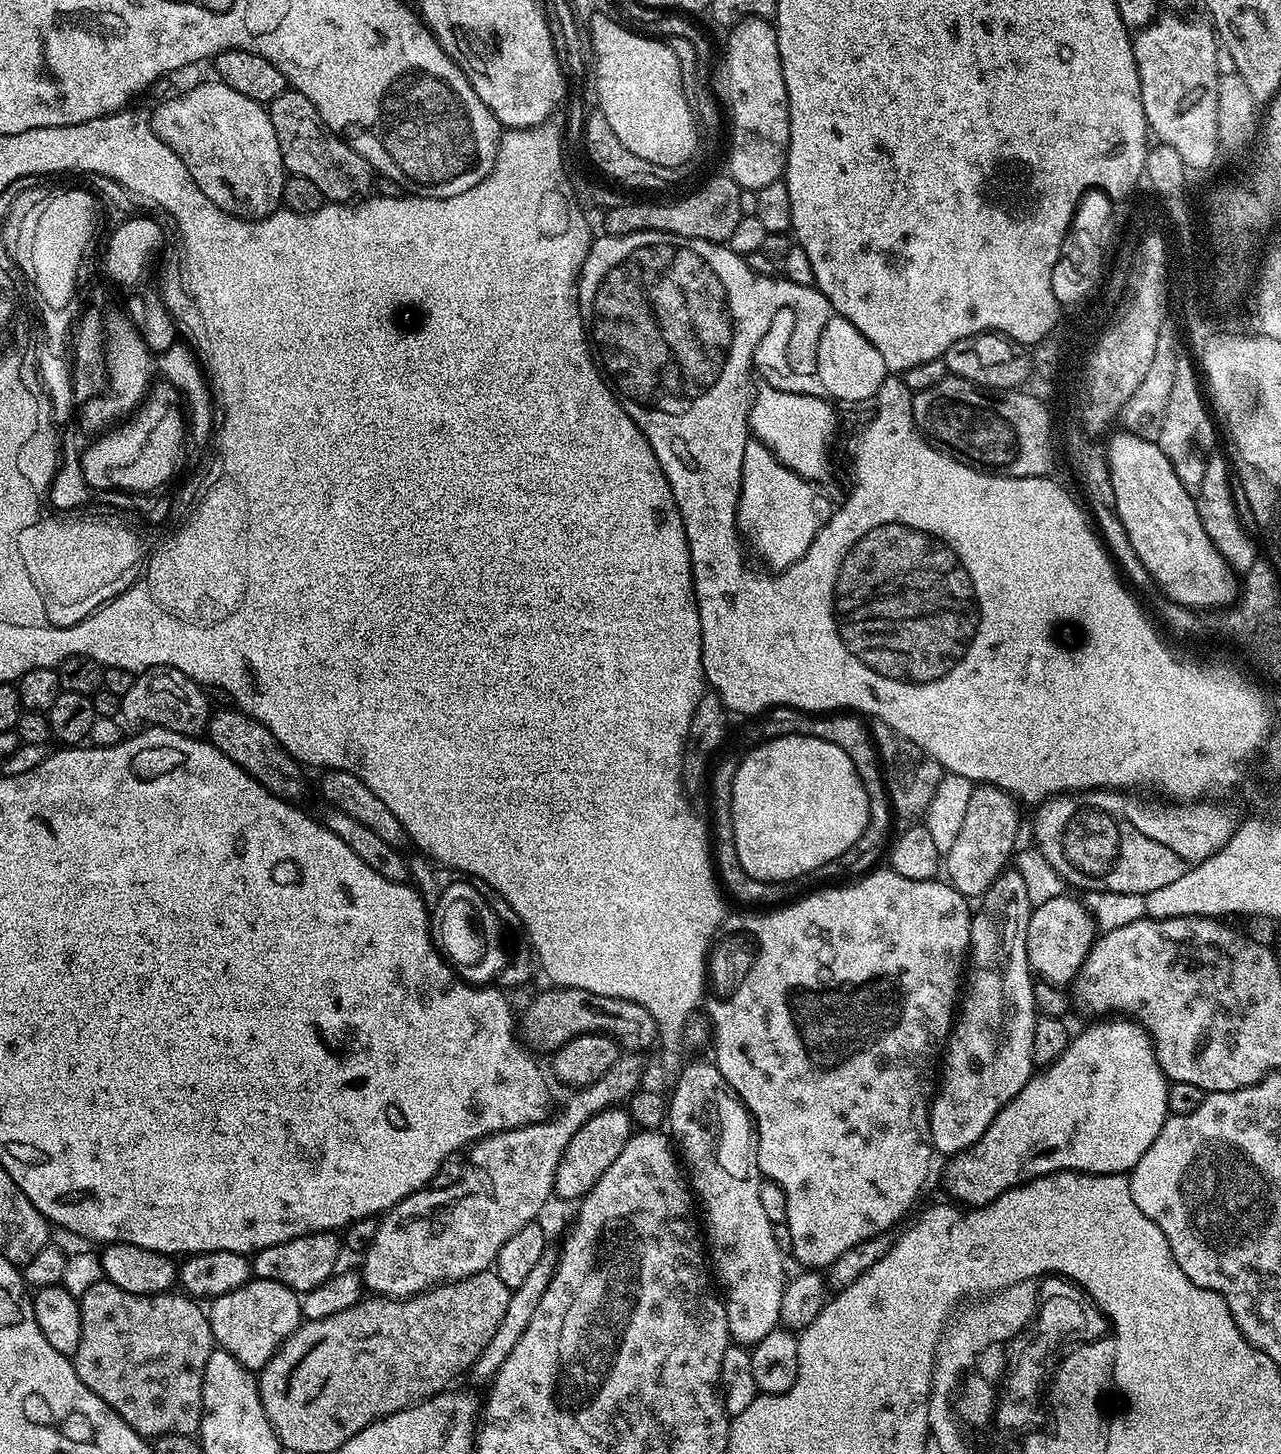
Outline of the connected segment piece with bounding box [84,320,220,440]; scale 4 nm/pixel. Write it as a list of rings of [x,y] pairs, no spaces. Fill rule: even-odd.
[[[122,320],[112,322],[112,330],[110,332],[112,332],[112,338],[110,338],[108,354],[106,354],[106,356],[110,356],[110,366],[106,366],[110,374],[106,372],[106,376],[110,378],[108,384],[112,386],[110,390],[116,396],[110,396],[106,402],[98,402],[98,406],[94,406],[94,412],[90,412],[90,408],[86,408],[86,418],[84,418],[86,426],[88,428],[98,428],[98,426],[106,424],[106,420],[122,416],[126,410],[130,410],[134,406],[134,402],[140,398],[140,394],[142,394],[152,370],[154,370],[154,360],[152,358],[164,358],[160,362],[160,366],[168,374],[168,378],[190,392],[188,396],[190,396],[190,400],[192,400],[192,404],[196,408],[194,414],[190,414],[194,418],[194,422],[196,422],[194,438],[196,440],[208,440],[208,426],[210,424],[218,424],[218,414],[220,412],[218,410],[210,410],[208,394],[206,394],[206,388],[204,388],[204,378],[198,376],[198,370],[196,370],[196,366],[192,362],[192,350],[194,348],[144,348],[138,342],[138,338],[132,332],[132,328],[126,322],[122,322]]]

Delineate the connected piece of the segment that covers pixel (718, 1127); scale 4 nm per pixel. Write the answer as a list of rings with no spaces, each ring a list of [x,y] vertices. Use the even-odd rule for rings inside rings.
[[[704,1060],[690,1061],[681,1070],[680,1077],[675,1077],[671,1092],[666,1128],[682,1157],[691,1191],[702,1209],[702,1224],[706,1229],[706,1248],[710,1253],[710,1264],[715,1275],[716,1272],[720,1275],[719,1287],[722,1289],[724,1309],[728,1315],[728,1335],[735,1343],[737,1340],[740,1344],[751,1346],[766,1338],[766,1334],[770,1334],[780,1324],[782,1290],[786,1283],[786,1256],[779,1252],[777,1243],[774,1242],[772,1223],[770,1218],[766,1218],[762,1201],[758,1199],[762,1177],[752,1118],[726,1082],[726,1078],[722,1078],[715,1063],[709,1061],[708,1064]]]

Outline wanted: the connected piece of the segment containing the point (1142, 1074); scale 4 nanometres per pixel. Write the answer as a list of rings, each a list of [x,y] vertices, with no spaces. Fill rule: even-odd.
[[[1100,1018],[1089,1024],[1092,1025],[1081,1036],[1073,1035],[1071,1037],[1067,1050],[1053,1064],[1041,1067],[1029,1078],[1024,1089],[1016,1095],[1011,1104],[1002,1106],[1002,1110],[998,1110],[998,1114],[994,1118],[994,1122],[990,1122],[986,1134],[982,1134],[982,1138],[978,1138],[978,1142],[974,1146],[970,1146],[965,1152],[959,1152],[957,1156],[951,1157],[945,1163],[948,1165],[944,1168],[944,1188],[953,1196],[953,1198],[951,1197],[953,1201],[961,1200],[961,1202],[956,1202],[964,1206],[980,1208],[983,1204],[996,1200],[1004,1192],[1009,1192],[1012,1188],[1019,1188],[1022,1184],[1029,1184],[1031,1180],[1036,1180],[1039,1176],[1049,1176],[1052,1172],[1082,1172],[1089,1176],[1128,1174],[1138,1162],[1138,1158],[1142,1158],[1142,1154],[1146,1154],[1146,1150],[1150,1150],[1154,1138],[1158,1138],[1162,1126],[1170,1115],[1168,1110],[1170,1081],[1164,1075],[1160,1059],[1156,1057],[1156,1047],[1152,1045],[1148,1030],[1131,1018]]]

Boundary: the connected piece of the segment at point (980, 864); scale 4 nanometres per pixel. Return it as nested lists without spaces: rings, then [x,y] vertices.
[[[985,783],[973,787],[962,830],[958,830],[958,839],[946,854],[947,883],[969,898],[983,897],[1000,873],[1009,867],[1010,857],[1017,847],[1016,835],[1020,832],[1019,810],[1016,797],[1001,788]]]

